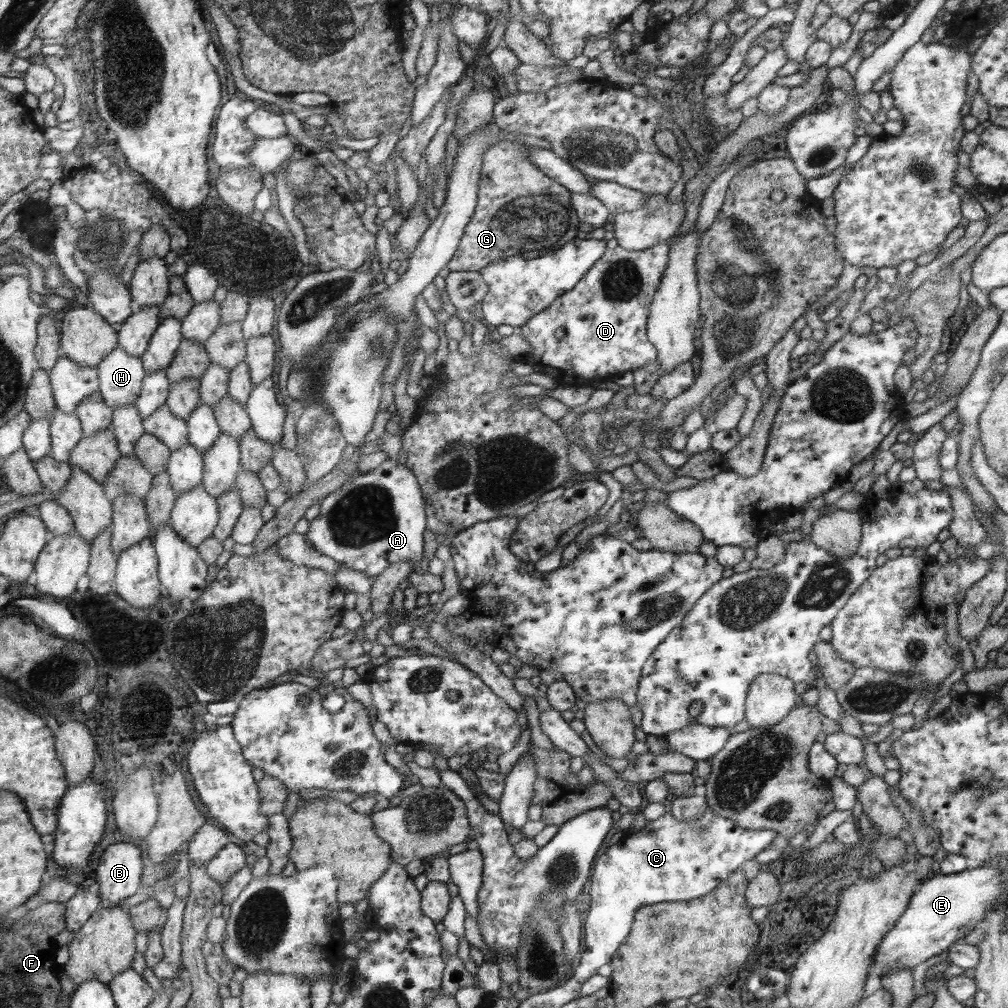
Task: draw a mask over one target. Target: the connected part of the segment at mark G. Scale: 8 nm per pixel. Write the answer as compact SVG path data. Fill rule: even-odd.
M502 140L498 141L498 144L492 145L490 150L484 152L484 164L482 164L482 170L480 170L480 180L478 180L477 206L475 207L471 222L465 227L455 255L447 262L447 267L450 271L467 270L470 272L479 272L486 266L489 266L489 264L497 262L497 260L502 258L509 258L510 256L524 256L527 259L538 258L547 252L562 248L566 243L570 242L570 240L576 238L580 220L574 216L574 212L572 212L572 218L570 218L570 210L566 208L566 206L570 206L569 190L566 190L564 185L558 184L558 181L554 181L552 177L546 176L546 173L542 172L541 169L536 168L536 166L532 164L532 160L526 158L526 149L528 149L528 146L522 144L522 141Z

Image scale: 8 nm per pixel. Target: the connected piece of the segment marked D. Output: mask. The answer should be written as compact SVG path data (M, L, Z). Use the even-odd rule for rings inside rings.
M663 241L648 250L638 252L627 251L620 245L606 251L600 262L577 287L566 292L545 311L534 315L528 323L518 328L524 340L530 344L530 351L522 356L521 360L531 364L535 372L552 376L561 385L590 385L596 378L608 378L656 361L657 348L648 337L649 308L669 264L669 247L670 245ZM558 328L565 330L565 335L560 339L556 337Z

